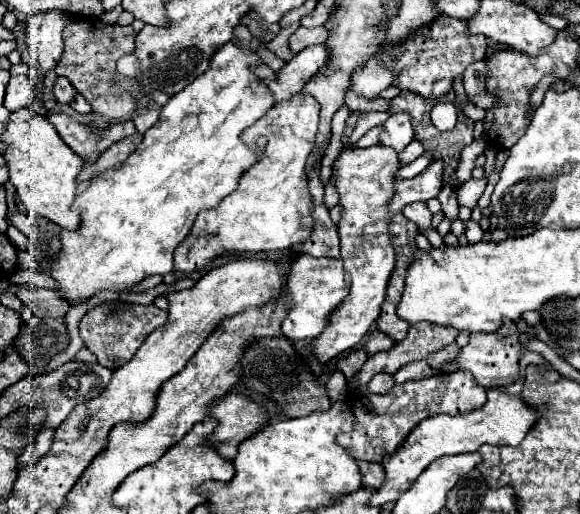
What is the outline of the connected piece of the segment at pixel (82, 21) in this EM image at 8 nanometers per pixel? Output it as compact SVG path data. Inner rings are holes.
M78 17L66 23L64 27L64 53L60 63L56 65L56 75L66 77L72 87L78 91L90 105L93 111L109 119L124 119L132 117L136 111L136 104L142 94L135 79L116 77L116 61L122 55L134 51L134 37L136 31L132 25L106 25L100 19Z

